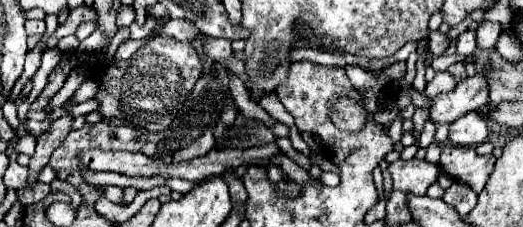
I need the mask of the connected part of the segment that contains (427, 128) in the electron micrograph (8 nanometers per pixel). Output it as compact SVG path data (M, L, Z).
M428 120L419 136L419 142L421 148L427 148L434 140L436 126L430 120Z

